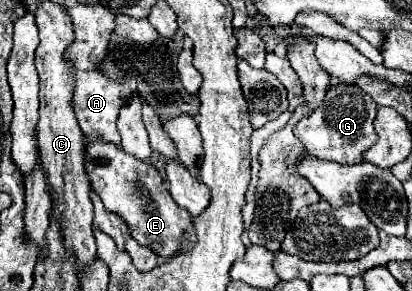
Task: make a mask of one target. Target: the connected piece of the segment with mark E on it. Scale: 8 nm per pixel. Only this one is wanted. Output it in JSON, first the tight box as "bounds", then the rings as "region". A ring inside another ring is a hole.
{"bounds":[84,141,196,259],"region":[[[94,141],[86,147],[84,167],[104,207],[112,213],[118,213],[128,223],[130,235],[140,245],[150,247],[158,257],[168,259],[178,255],[184,235],[188,235],[190,241],[196,241],[192,215],[172,201],[170,193],[164,189],[160,173],[152,163],[140,161],[112,143]]]}

